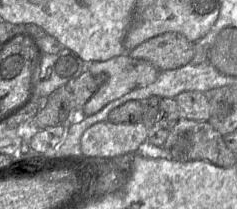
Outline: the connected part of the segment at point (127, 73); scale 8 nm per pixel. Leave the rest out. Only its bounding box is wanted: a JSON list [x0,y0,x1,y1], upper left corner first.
[82,54,160,116]

